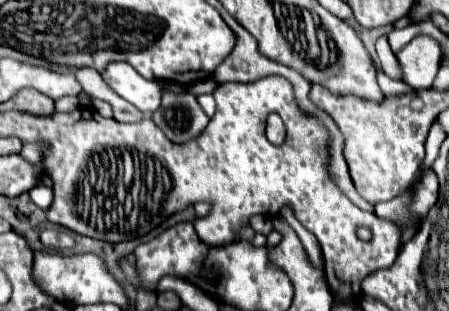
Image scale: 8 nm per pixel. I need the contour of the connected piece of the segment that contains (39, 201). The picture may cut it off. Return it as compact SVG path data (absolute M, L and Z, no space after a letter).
M35 185L29 191L29 195L31 195L31 201L35 205L39 205L41 209L47 209L47 205L51 205L51 199L53 199L53 191L49 187L45 187L45 185Z

